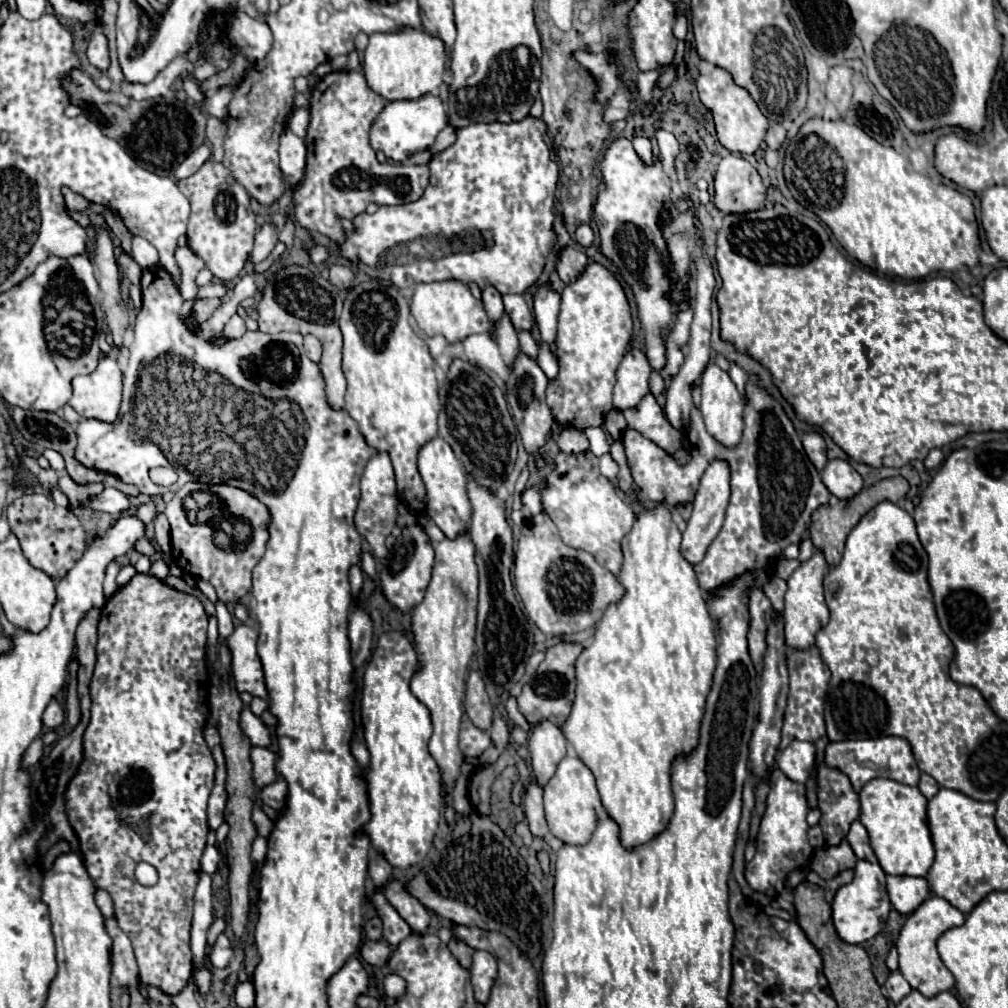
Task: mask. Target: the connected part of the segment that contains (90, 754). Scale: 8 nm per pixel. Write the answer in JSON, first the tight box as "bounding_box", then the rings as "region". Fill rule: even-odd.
{"bounding_box":[65,574,215,994],"region":[[[135,574],[125,586],[121,586],[101,608],[101,622],[99,622],[99,642],[97,642],[97,664],[95,664],[95,674],[91,680],[91,722],[89,728],[85,730],[83,738],[83,762],[73,776],[73,784],[69,784],[69,792],[65,792],[65,802],[67,802],[67,818],[69,824],[73,826],[79,844],[81,844],[81,854],[87,866],[89,876],[97,884],[97,888],[107,890],[113,898],[115,904],[115,920],[119,928],[129,936],[133,942],[135,958],[139,964],[139,982],[141,982],[141,992],[145,984],[153,984],[161,988],[165,994],[177,994],[191,978],[193,964],[191,964],[191,950],[189,950],[189,928],[191,928],[191,916],[193,916],[193,894],[195,894],[195,884],[199,876],[199,858],[205,848],[205,838],[209,832],[207,826],[207,800],[213,788],[213,772],[215,772],[215,760],[211,756],[211,750],[207,748],[203,740],[203,724],[207,720],[207,712],[203,710],[203,704],[207,702],[209,694],[209,676],[205,670],[205,646],[207,646],[207,614],[203,610],[203,604],[185,592],[177,592],[163,584],[159,578],[151,574]],[[139,862],[149,862],[157,868],[159,872],[159,882],[151,888],[137,884],[133,870]]]}

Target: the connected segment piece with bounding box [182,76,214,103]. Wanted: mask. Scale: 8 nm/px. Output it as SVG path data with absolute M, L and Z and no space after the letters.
M190 76L182 80L182 86L189 98L195 103L202 102L205 96L212 96L214 94L212 92L208 92L208 94L201 92L198 83Z

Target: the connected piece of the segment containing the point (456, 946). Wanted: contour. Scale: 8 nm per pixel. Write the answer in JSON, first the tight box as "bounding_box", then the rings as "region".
{"bounding_box":[447,940,473,968],"region":[[[451,940],[447,944],[447,948],[451,950],[451,954],[457,958],[457,962],[463,966],[463,968],[471,968],[471,956],[473,956],[473,948],[469,948],[467,944],[463,942],[457,942],[457,940]]]}

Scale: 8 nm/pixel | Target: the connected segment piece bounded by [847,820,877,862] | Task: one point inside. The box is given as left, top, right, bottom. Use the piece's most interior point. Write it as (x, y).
(858, 840)

